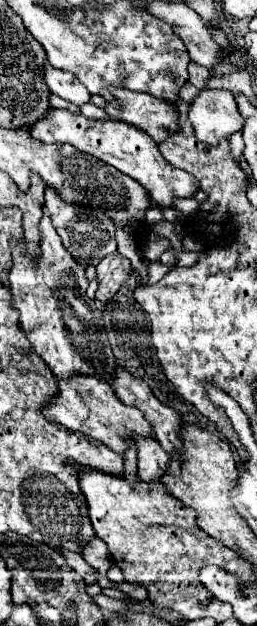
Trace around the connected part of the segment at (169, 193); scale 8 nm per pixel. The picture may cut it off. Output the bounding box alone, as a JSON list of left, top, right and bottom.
[30,108,200,208]

